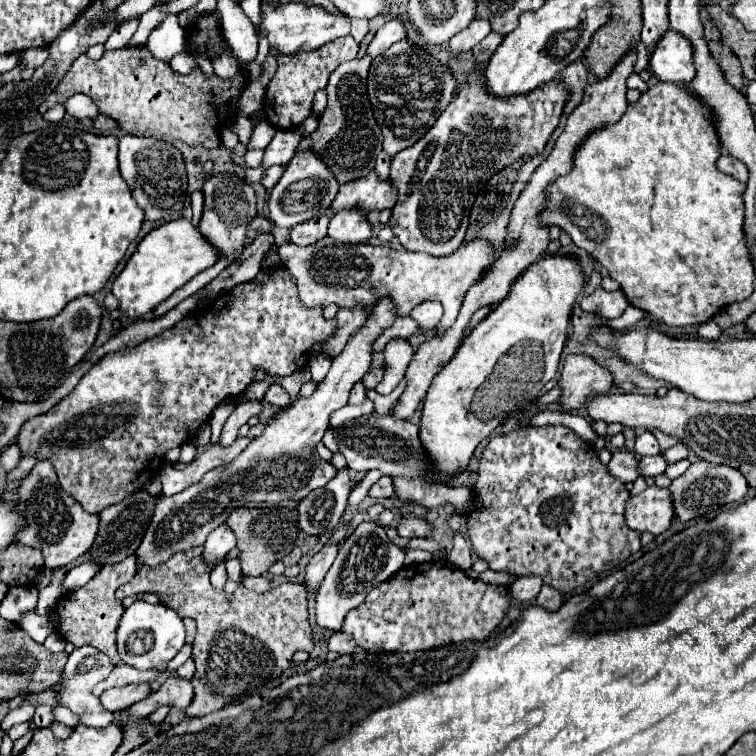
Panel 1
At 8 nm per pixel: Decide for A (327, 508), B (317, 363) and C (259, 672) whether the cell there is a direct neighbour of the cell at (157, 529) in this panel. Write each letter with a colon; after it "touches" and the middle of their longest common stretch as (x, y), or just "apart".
A: touches (304, 496)
B: touches (326, 372)
C: touches (161, 561)

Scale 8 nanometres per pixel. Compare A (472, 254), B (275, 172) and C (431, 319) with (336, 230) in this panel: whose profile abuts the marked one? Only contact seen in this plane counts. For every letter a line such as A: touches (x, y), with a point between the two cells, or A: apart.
A: touches (346, 242)
B: apart
C: apart

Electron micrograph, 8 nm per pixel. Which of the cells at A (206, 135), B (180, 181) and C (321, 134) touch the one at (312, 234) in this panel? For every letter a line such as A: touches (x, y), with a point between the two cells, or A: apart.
A: apart
B: apart
C: apart

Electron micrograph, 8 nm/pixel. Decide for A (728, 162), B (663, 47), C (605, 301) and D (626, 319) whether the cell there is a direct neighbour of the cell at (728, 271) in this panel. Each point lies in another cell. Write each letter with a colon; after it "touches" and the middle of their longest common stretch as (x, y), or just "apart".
A: touches (727, 173)
B: touches (674, 82)
C: touches (625, 296)
D: touches (639, 308)

